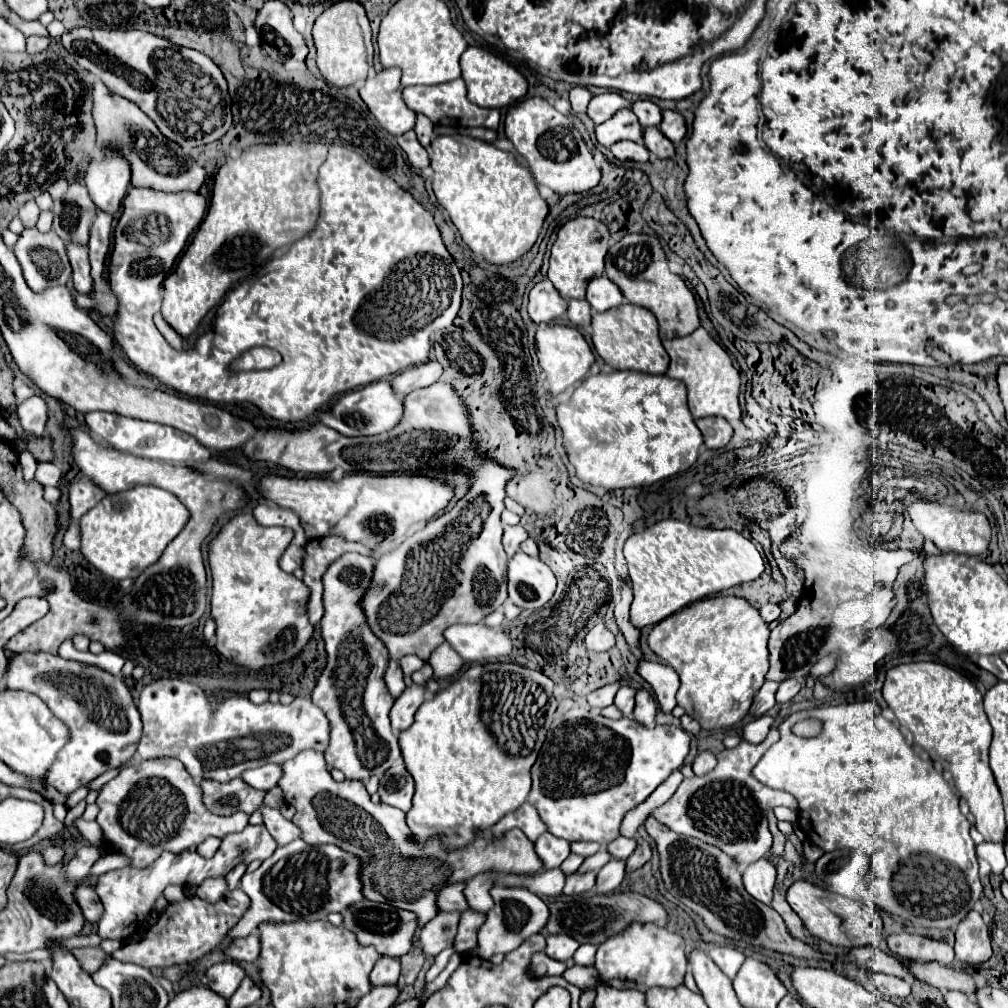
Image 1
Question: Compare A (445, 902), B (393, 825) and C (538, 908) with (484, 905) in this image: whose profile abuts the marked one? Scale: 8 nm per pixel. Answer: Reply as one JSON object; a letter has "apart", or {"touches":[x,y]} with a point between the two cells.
{"A":{"touches":[465,895]},"B":{"touches":[481,873]},"C":{"touches":[492,899]}}

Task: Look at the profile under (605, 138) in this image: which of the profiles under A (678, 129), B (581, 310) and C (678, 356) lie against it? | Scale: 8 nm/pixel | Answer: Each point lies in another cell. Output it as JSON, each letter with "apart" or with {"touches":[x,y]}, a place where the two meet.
{"A":"apart","B":"apart","C":"apart"}

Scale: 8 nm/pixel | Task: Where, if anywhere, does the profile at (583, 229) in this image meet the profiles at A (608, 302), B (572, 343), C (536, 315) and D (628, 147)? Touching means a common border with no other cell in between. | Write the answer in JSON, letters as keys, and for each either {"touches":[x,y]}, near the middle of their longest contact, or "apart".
{"A":{"touches":[592,279]},"B":"apart","C":{"touches":[556,288]},"D":"apart"}

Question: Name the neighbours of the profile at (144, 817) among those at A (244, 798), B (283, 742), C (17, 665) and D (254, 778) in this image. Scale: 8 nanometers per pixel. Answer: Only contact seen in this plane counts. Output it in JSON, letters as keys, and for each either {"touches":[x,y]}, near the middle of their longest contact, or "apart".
{"A":{"touches":[215,813]},"B":{"touches":[178,761]},"C":{"touches":[128,764]},"D":"apart"}

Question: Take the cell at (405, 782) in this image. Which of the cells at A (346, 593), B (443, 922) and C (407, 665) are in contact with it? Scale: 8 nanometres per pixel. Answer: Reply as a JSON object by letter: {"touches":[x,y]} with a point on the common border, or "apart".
{"A":{"touches":[389,767]},"B":"apart","C":"apart"}

